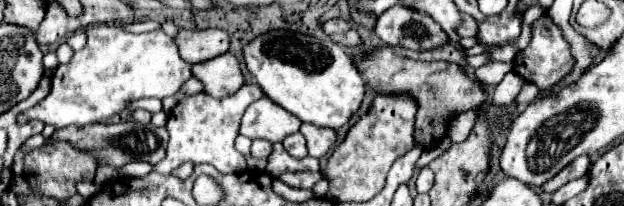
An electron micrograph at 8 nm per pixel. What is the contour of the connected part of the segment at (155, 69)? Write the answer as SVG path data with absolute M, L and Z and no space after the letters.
M98 25L86 29L86 35L86 47L76 51L68 65L58 65L54 71L60 85L52 85L40 105L18 115L19 125L32 119L40 119L44 125L54 125L56 129L104 123L134 99L164 99L174 95L192 77L192 65L180 57L176 43L164 31L134 35L116 25Z

